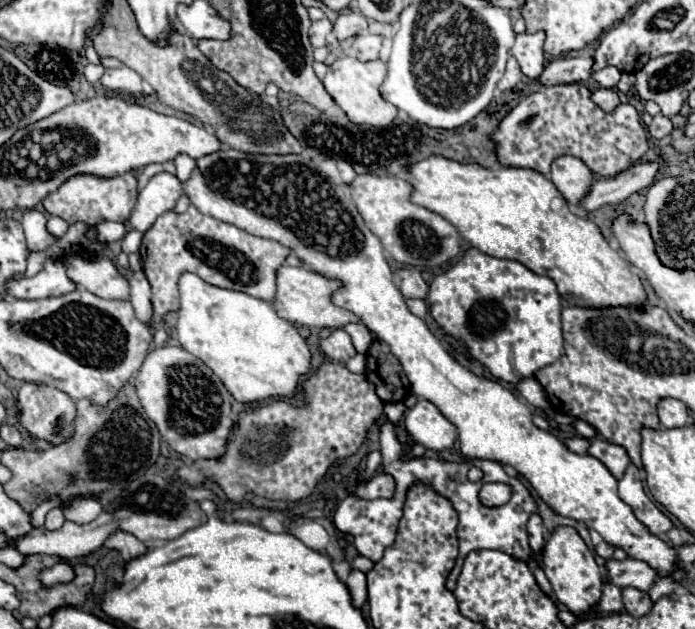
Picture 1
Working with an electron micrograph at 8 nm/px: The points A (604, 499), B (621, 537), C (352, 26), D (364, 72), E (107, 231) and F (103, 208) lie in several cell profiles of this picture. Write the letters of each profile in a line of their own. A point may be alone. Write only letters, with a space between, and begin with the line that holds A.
A B
C
D
E
F

